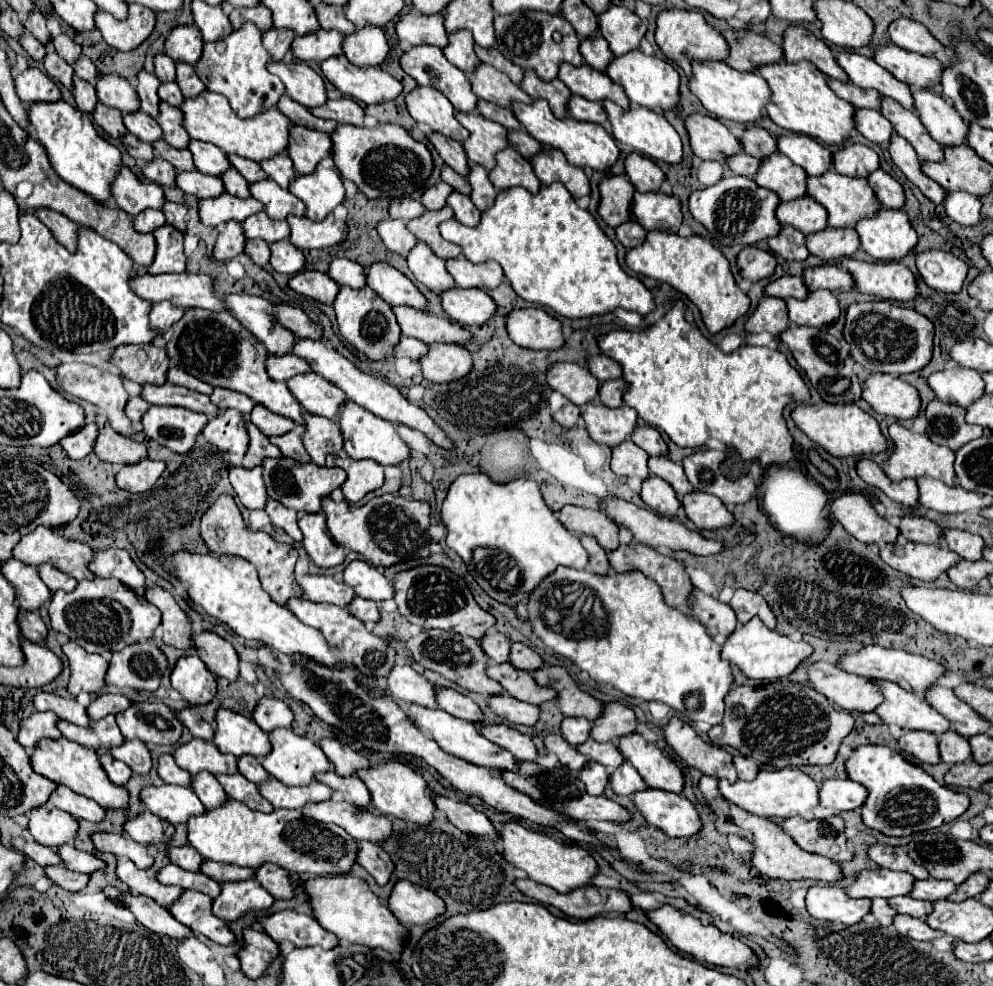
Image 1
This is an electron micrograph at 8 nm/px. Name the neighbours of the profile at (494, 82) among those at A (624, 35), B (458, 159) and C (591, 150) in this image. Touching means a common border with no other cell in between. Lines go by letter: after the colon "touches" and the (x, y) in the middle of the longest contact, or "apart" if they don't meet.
A: apart
B: apart
C: touches (520, 101)

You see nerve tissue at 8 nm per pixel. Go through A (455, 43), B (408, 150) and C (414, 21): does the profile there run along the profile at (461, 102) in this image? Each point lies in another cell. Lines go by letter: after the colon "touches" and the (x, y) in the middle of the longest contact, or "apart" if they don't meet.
A: touches (452, 63)
B: apart
C: touches (425, 43)

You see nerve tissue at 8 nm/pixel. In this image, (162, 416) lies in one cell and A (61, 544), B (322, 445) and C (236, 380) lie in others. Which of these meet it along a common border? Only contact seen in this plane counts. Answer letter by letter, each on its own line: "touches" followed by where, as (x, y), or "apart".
A: apart
B: apart
C: apart

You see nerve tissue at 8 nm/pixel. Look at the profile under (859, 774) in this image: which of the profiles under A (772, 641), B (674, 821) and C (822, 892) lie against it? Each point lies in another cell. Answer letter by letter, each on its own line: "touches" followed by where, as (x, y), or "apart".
A: apart
B: apart
C: apart

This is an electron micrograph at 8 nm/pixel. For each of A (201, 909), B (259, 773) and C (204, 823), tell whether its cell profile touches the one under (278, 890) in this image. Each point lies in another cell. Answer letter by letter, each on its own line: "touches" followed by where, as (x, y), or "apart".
A: apart
B: apart
C: touches (273, 864)

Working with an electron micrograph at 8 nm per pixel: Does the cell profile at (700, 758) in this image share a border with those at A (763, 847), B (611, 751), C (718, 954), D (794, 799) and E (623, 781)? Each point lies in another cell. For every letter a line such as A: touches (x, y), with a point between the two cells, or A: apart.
A: touches (711, 775)
B: apart
C: apart
D: touches (728, 780)
E: apart

